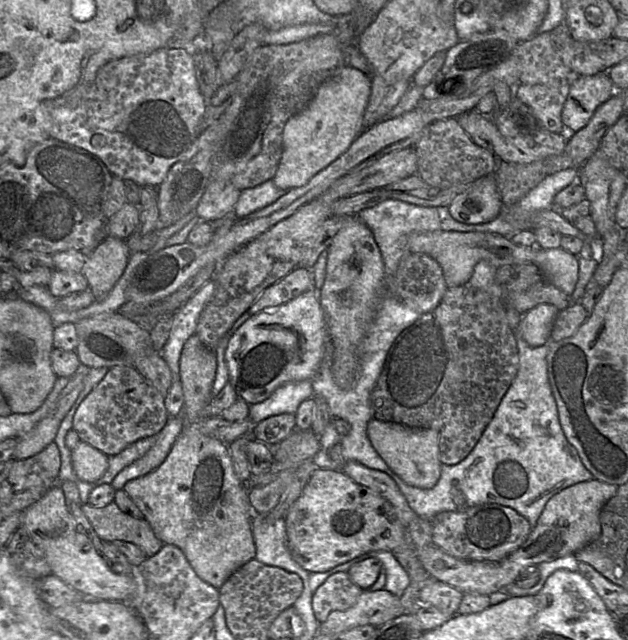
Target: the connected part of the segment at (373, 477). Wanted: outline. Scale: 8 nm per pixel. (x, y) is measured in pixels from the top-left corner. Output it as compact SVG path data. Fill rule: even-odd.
M354 460L347 461L342 471L355 482L371 488L387 499L405 528L408 528L410 522L418 516L395 481L385 472L366 467Z

